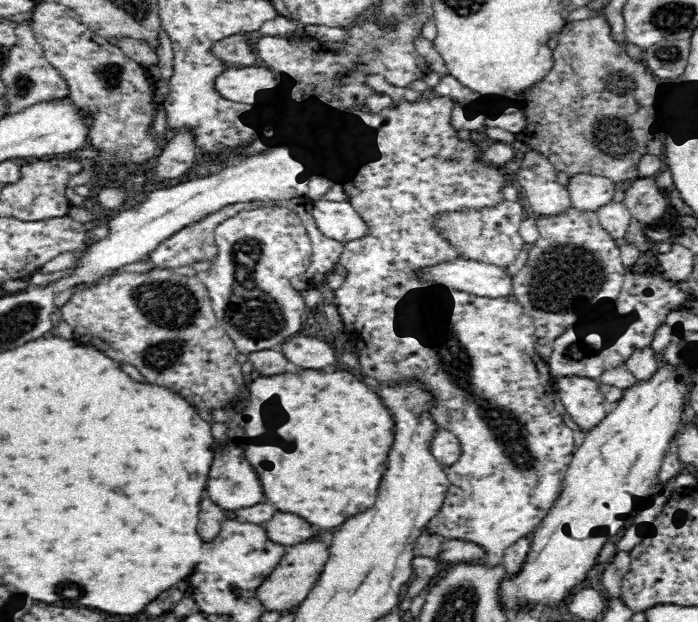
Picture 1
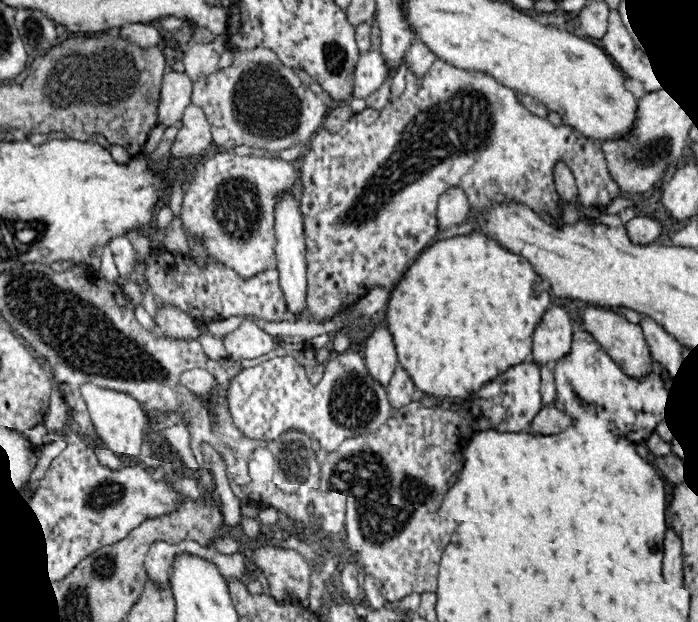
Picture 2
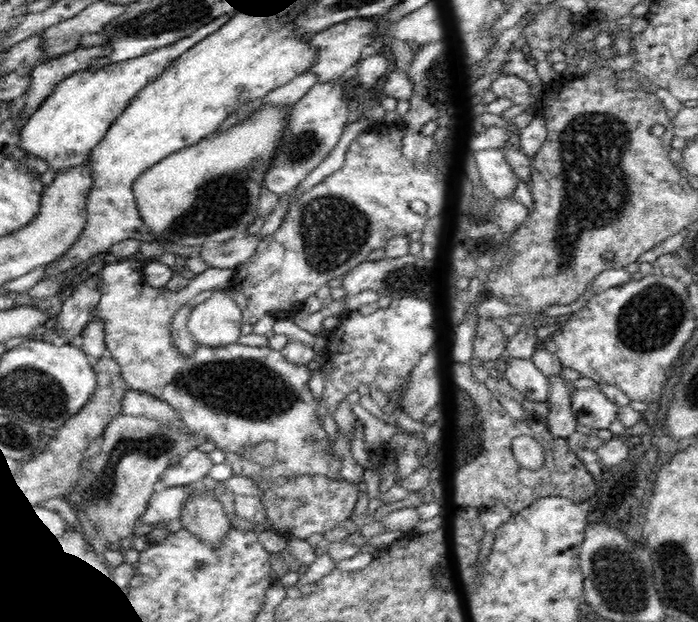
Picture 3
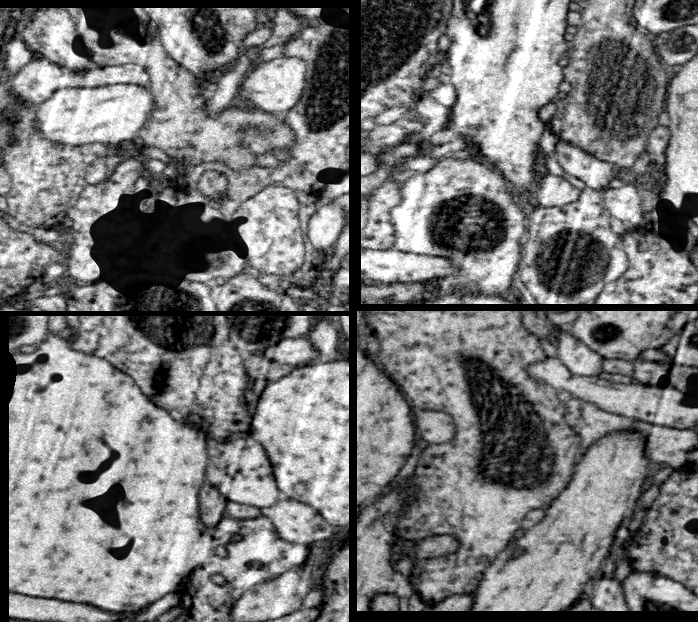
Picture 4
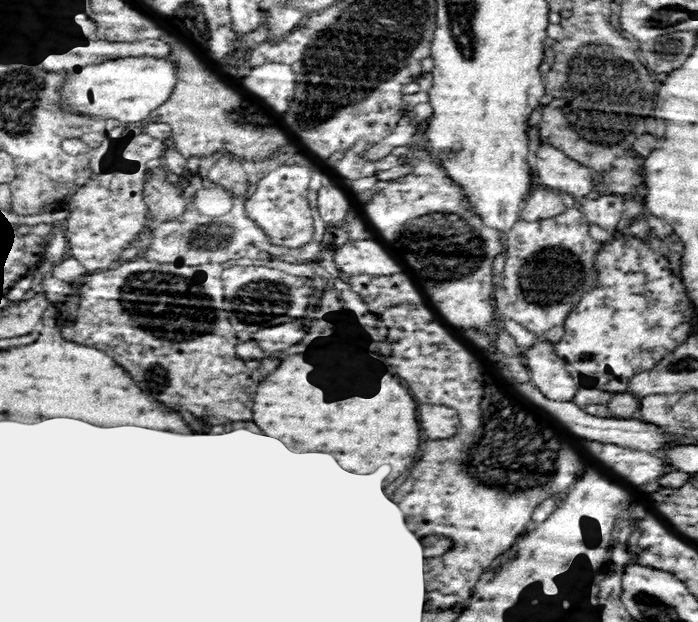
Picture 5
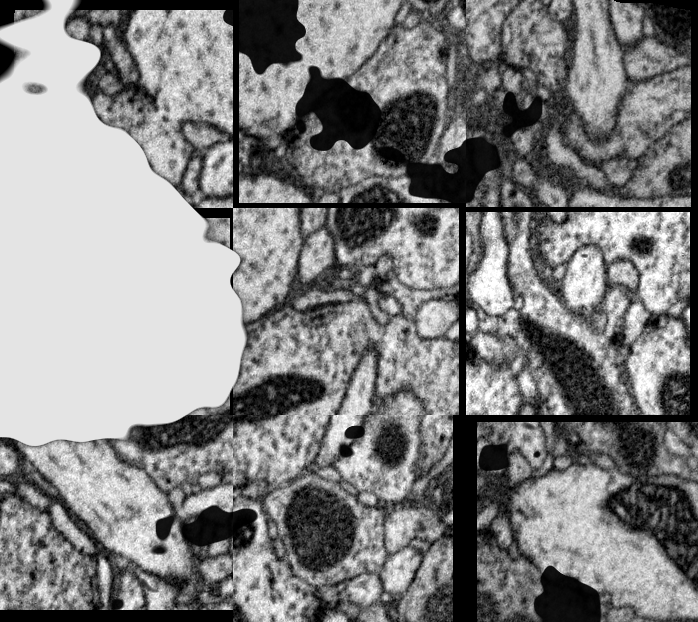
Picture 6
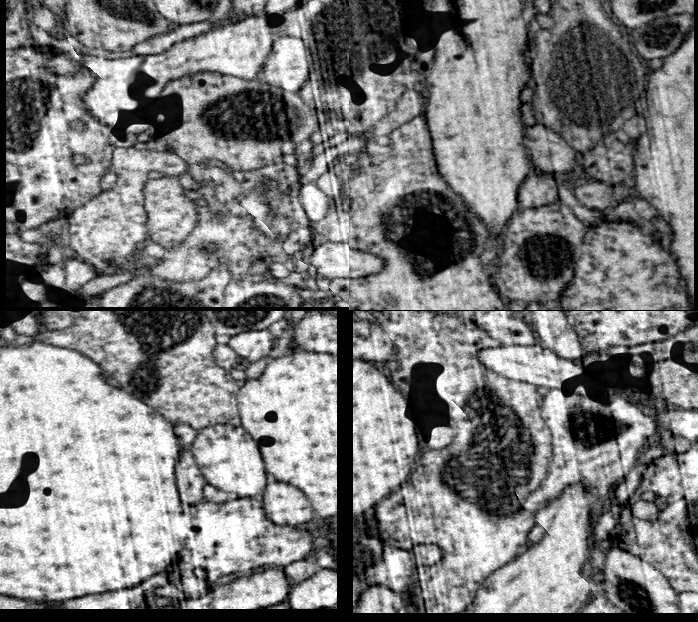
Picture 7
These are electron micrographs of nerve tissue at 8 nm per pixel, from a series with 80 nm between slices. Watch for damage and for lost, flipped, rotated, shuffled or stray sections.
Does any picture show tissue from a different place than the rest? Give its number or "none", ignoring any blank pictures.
3

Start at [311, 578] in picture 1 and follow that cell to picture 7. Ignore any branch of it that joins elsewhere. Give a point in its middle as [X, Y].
[260, 589]

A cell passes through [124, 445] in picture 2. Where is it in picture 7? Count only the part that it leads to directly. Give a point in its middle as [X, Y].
[289, 64]

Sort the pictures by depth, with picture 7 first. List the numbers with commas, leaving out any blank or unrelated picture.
7, 5, 4, 2, 6, 1

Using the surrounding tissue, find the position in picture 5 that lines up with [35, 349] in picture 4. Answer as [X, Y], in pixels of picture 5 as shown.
[31, 339]

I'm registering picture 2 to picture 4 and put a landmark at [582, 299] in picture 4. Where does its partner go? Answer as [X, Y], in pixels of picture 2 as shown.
[299, 88]

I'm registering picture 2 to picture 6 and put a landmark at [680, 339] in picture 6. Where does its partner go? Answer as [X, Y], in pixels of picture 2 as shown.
[12, 415]

